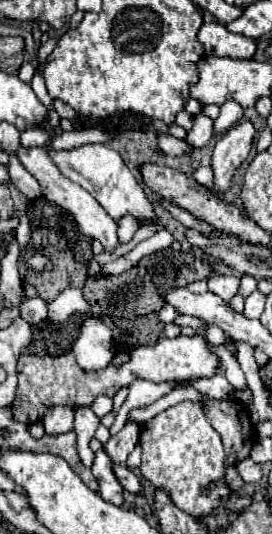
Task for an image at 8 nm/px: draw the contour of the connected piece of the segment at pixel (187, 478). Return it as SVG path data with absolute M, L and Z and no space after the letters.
M183 401L155 415L151 421L141 425L139 445L143 449L141 475L155 487L165 489L173 503L189 515L207 517L225 501L235 513L241 513L251 505L251 497L233 497L233 491L227 485L217 485L207 493L207 487L225 475L225 453L219 433L211 427L199 403Z

